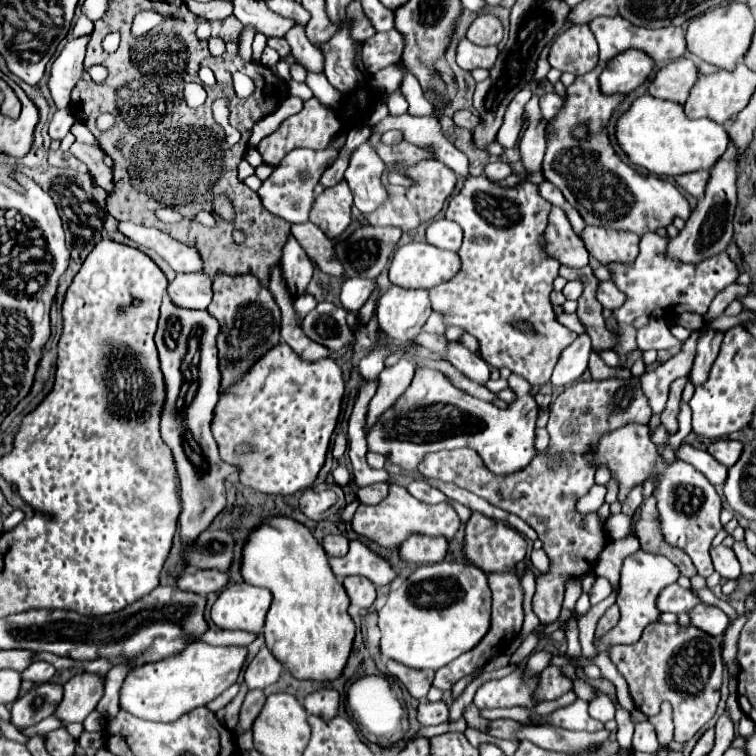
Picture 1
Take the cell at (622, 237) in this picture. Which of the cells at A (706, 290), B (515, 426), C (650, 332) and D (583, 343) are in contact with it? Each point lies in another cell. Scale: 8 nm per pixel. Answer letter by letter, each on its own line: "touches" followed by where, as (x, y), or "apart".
A: touches (627, 262)
B: apart
C: apart
D: apart

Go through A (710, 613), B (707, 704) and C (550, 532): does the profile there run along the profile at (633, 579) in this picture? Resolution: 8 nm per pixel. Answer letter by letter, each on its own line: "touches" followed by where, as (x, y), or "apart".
A: apart
B: touches (637, 639)
C: apart

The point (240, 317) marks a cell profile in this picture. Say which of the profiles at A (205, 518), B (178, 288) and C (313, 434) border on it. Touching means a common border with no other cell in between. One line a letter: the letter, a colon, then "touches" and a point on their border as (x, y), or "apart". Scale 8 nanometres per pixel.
A: touches (216, 348)
B: touches (212, 294)
C: touches (250, 368)

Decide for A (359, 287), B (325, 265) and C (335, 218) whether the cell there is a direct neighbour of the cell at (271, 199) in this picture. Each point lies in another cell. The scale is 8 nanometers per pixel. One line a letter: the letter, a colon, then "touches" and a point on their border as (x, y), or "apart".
A: apart
B: touches (300, 222)
C: touches (312, 207)

